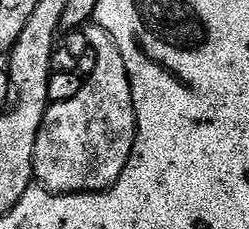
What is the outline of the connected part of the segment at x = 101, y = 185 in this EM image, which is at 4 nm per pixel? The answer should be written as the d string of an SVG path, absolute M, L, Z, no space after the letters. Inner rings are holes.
M90 24L84 27L84 31L89 48L97 57L95 72L84 79L79 96L69 102L55 102L50 105L35 140L33 176L52 194L100 194L111 189L123 176L137 139L135 104L127 64L123 64L123 52L119 52L115 40L103 27Z

